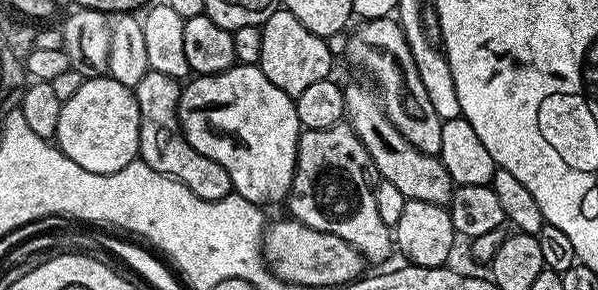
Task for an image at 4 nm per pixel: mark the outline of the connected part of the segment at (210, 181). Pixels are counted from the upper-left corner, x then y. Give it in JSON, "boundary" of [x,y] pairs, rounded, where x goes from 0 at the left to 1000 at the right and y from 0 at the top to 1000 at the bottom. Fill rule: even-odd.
{"boundary":[[[249,245],[234,266],[234,279],[221,307],[227,334],[227,362],[234,362],[234,500],[231,531],[236,559],[246,562],[261,597],[274,597],[321,652],[328,679],[341,679],[341,693],[368,693],[368,679],[388,669],[385,614],[375,569],[361,569],[355,541],[341,541],[341,528],[328,528],[304,455],[298,414],[298,352],[304,331],[299,276],[274,266],[274,252]]]}

